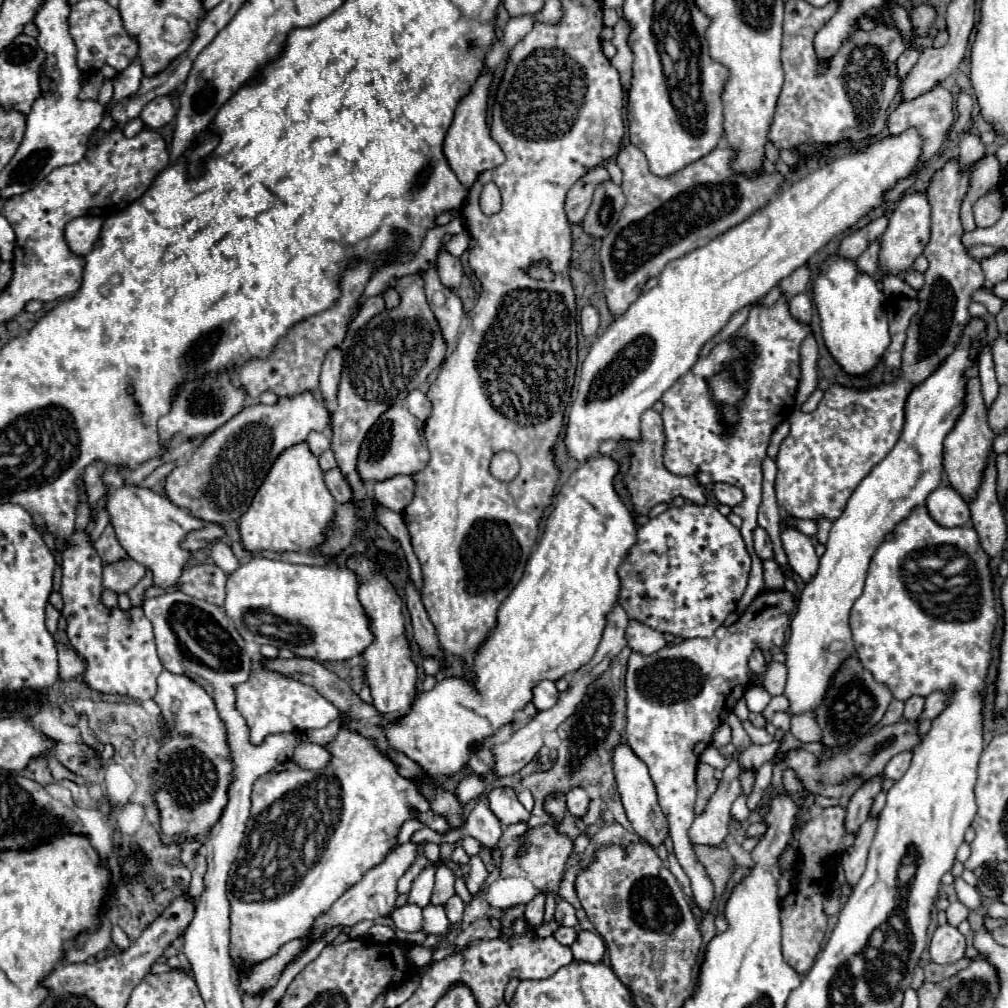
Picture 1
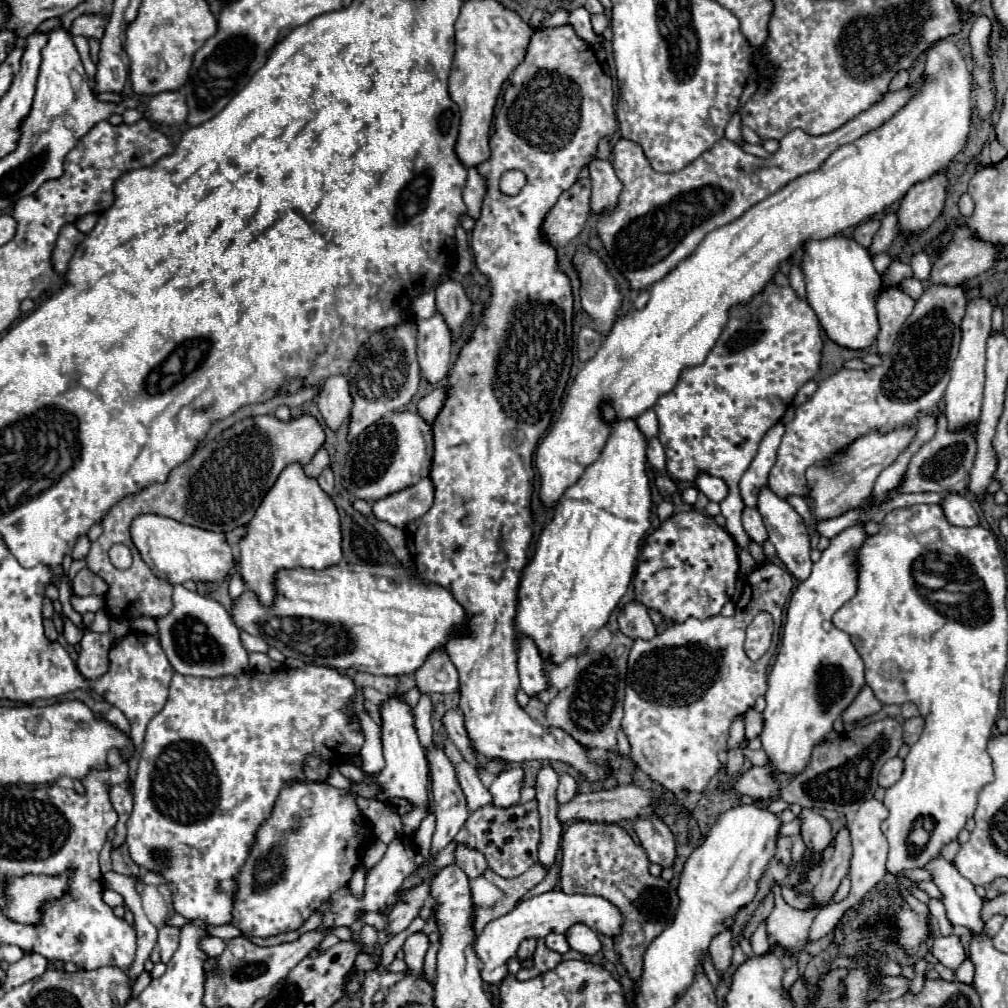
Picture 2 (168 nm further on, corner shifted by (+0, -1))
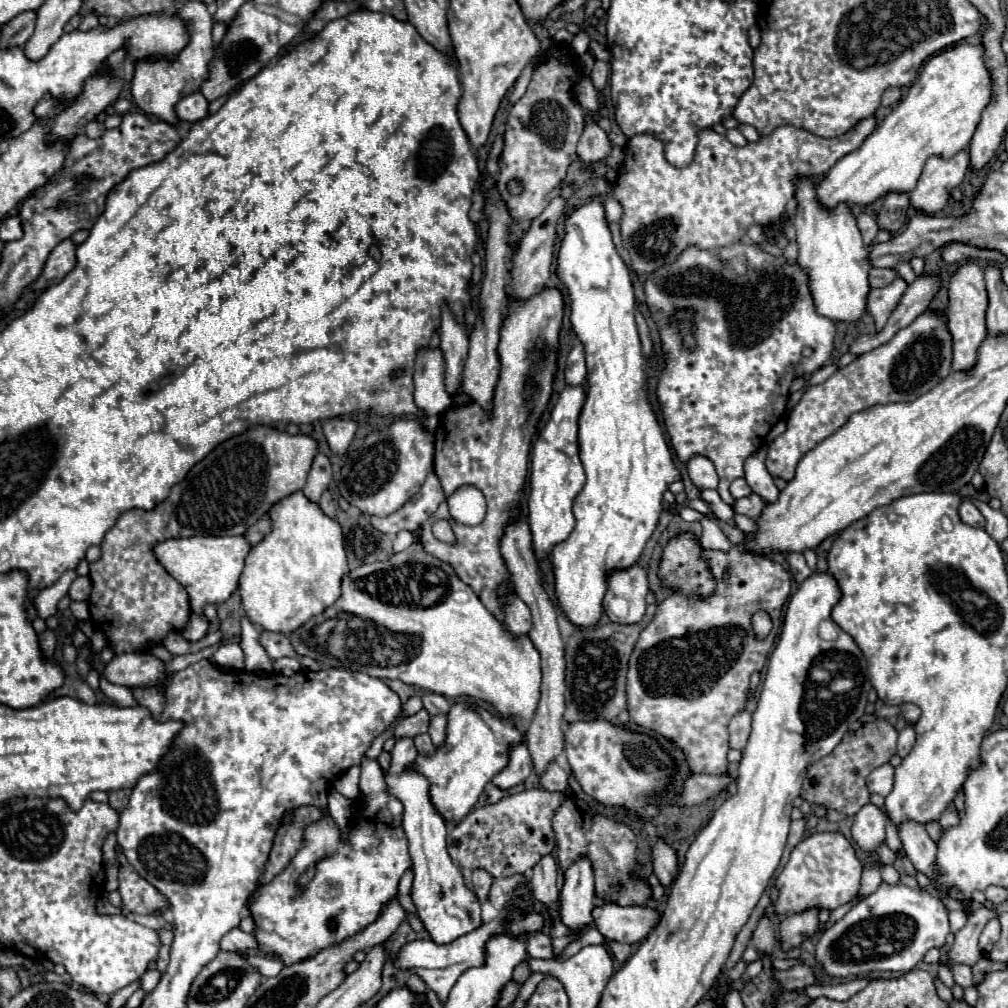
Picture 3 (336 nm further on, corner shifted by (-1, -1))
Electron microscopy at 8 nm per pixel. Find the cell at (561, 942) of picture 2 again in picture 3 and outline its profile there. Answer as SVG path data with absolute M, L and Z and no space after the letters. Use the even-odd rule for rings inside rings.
M536 933L528 939L528 955L534 959L552 959L554 949L552 949L552 937L544 933Z

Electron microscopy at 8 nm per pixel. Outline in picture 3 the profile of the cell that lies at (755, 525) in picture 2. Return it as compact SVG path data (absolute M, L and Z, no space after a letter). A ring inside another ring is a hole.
M752 493L750 497L738 499L736 505L734 505L734 511L736 511L736 513L746 515L746 517L750 517L750 519L754 519L754 521L756 521L756 517L760 517L762 509L764 509L764 501L762 501L756 493Z

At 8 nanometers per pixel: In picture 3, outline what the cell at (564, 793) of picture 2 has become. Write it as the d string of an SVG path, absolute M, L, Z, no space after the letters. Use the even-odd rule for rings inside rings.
M550 763L548 771L540 777L540 783L548 791L566 791L568 789L568 773L558 767L558 763Z

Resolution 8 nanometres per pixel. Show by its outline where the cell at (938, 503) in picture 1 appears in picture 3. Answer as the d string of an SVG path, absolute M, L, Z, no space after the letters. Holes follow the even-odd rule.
M962 501L960 507L958 507L958 515L960 515L960 521L964 521L966 525L972 525L972 527L982 527L984 525L984 517L980 515L980 511L968 503L968 501Z

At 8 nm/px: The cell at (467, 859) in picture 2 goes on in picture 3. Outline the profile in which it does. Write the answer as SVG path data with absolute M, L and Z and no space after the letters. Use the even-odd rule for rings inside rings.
M474 869L472 875L470 875L470 885L472 885L474 893L478 895L478 899L484 901L488 897L488 891L490 891L490 885L492 885L492 875L484 869Z

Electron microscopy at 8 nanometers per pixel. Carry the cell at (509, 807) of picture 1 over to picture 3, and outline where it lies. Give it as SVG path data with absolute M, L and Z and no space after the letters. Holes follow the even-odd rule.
M520 743L518 747L512 747L510 751L510 763L506 765L506 769L502 769L494 779L492 783L502 789L502 791L508 791L520 783L524 783L524 779L532 773L532 759L530 759L530 753L528 753L528 747L526 743Z

